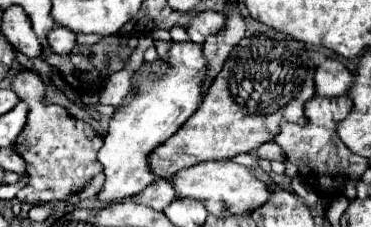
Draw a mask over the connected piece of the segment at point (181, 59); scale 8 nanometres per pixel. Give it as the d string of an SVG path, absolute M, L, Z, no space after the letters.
M191 41L171 43L165 63L167 71L161 75L159 71L145 67L145 63L135 69L131 73L133 99L121 105L109 119L107 137L99 149L99 163L103 165L105 183L97 193L97 199L103 203L135 197L155 181L155 175L149 169L149 153L167 141L201 103L207 73L201 45Z

